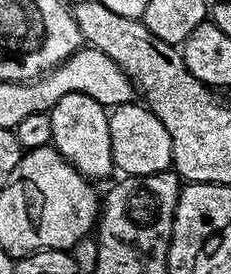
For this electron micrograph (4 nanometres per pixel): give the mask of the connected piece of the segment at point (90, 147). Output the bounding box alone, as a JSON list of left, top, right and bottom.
[49,93,115,179]

